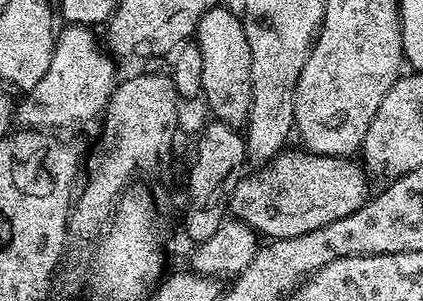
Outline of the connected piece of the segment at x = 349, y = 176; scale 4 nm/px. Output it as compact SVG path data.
M291 149L280 150L255 174L240 178L228 202L230 213L262 237L292 238L325 228L325 224L357 212L369 200L369 178L358 161Z

